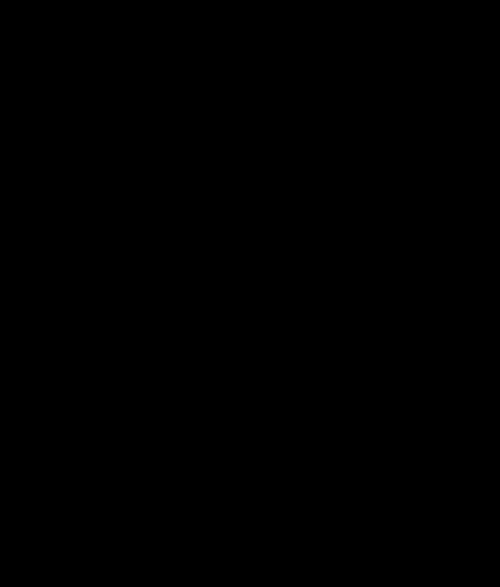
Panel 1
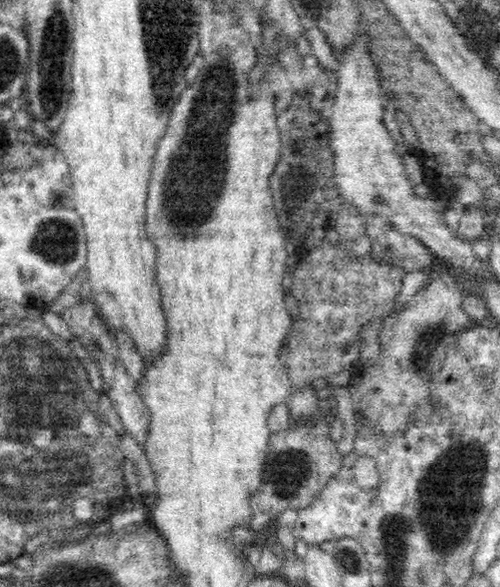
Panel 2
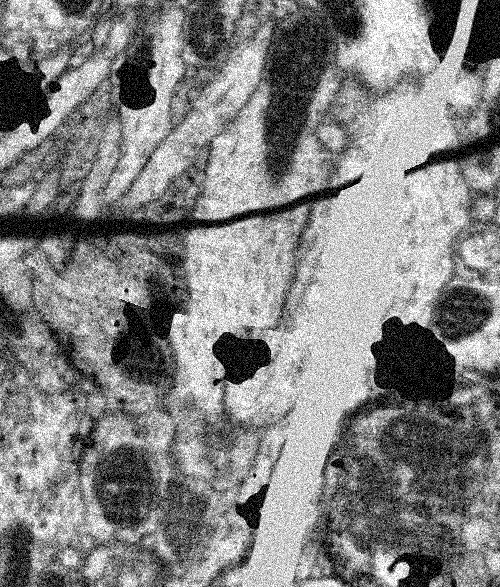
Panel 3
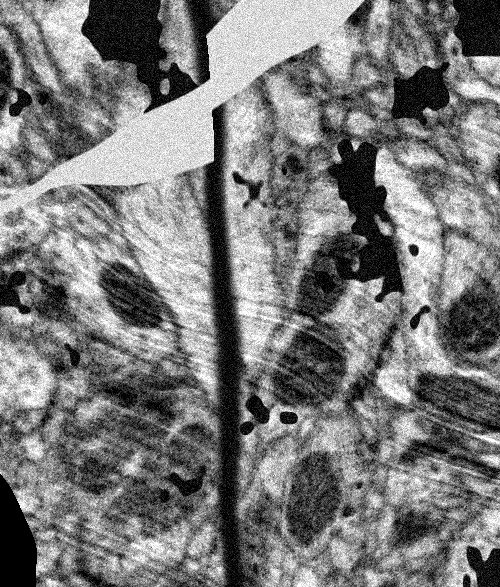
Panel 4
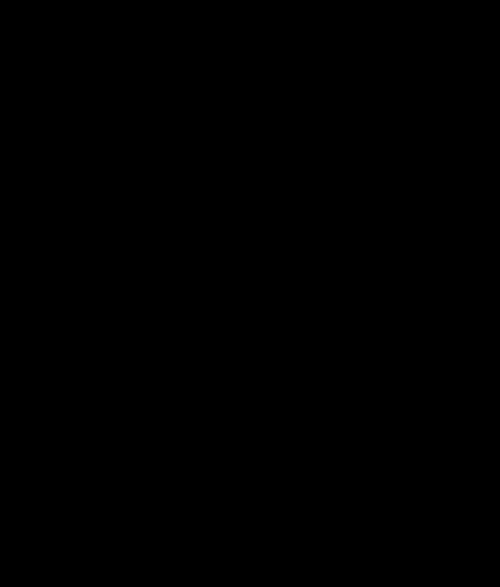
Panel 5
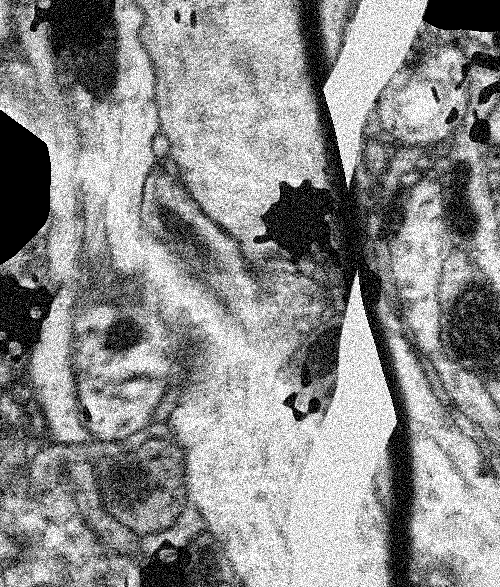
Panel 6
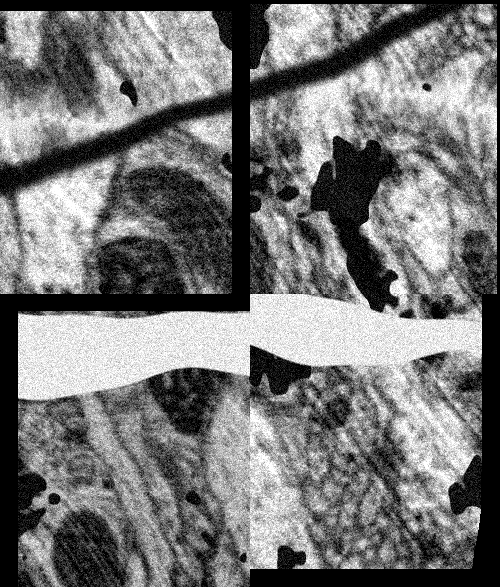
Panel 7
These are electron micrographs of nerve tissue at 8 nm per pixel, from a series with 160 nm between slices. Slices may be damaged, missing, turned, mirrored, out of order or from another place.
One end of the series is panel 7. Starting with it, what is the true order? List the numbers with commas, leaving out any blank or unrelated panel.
7, 6, 4, 3, 2

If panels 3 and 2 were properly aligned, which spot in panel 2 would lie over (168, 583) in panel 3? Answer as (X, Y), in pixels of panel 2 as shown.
(243, 546)

